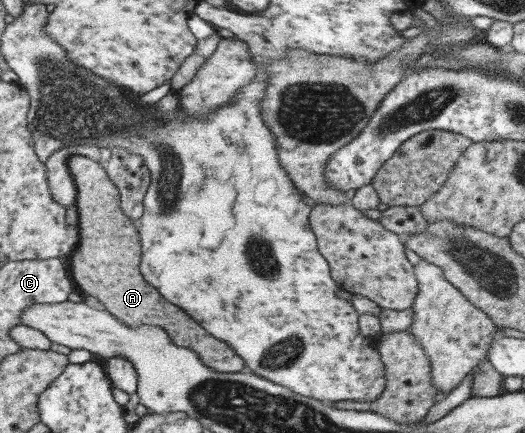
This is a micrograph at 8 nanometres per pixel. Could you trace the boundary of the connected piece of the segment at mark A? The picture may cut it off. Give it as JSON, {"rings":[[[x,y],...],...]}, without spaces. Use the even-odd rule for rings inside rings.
{"rings":[[[83,155],[73,156],[69,167],[78,189],[77,207],[81,245],[69,256],[70,269],[77,287],[90,296],[96,297],[105,309],[117,316],[131,328],[155,325],[167,330],[171,340],[179,346],[191,349],[199,356],[205,366],[221,373],[237,373],[247,366],[229,343],[209,334],[195,319],[191,319],[181,307],[163,299],[163,295],[151,287],[141,275],[141,237],[137,227],[121,205],[120,188],[112,180],[108,169],[97,161]],[[119,237],[119,239],[111,239]]]}

